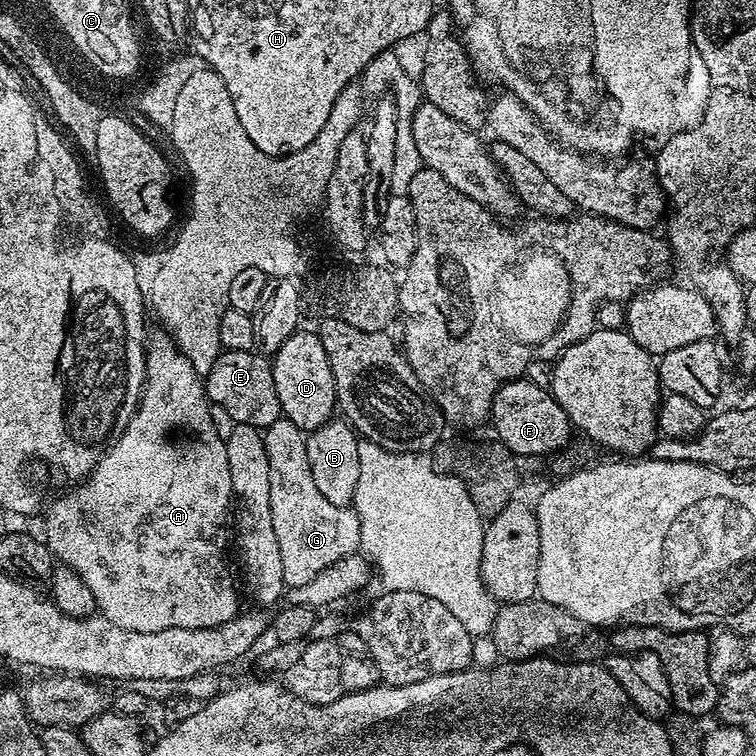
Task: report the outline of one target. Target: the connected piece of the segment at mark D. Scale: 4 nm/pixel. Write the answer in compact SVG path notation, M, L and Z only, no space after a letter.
M297 330L290 338L286 338L276 355L271 357L270 363L274 374L274 390L278 390L283 419L298 426L301 432L311 434L315 428L321 428L333 419L338 408L337 390L319 335L315 331L304 331Z

